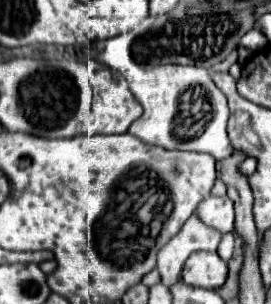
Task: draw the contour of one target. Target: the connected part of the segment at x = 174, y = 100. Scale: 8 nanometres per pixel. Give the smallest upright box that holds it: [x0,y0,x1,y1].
[126,64,232,160]

